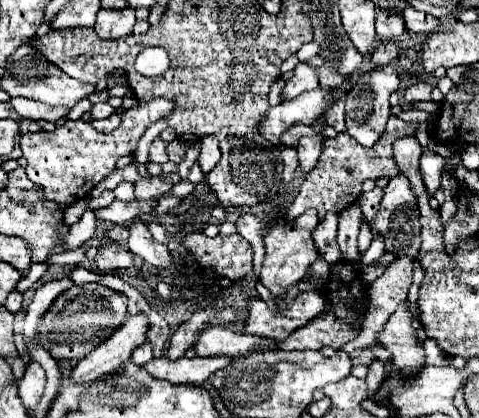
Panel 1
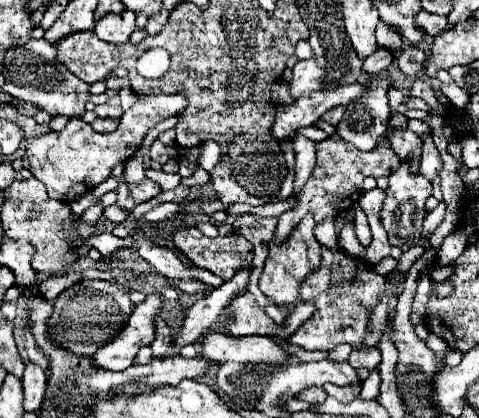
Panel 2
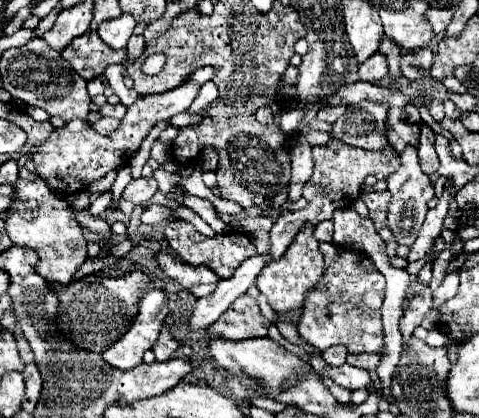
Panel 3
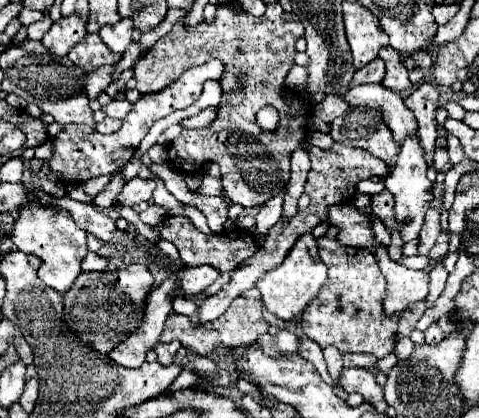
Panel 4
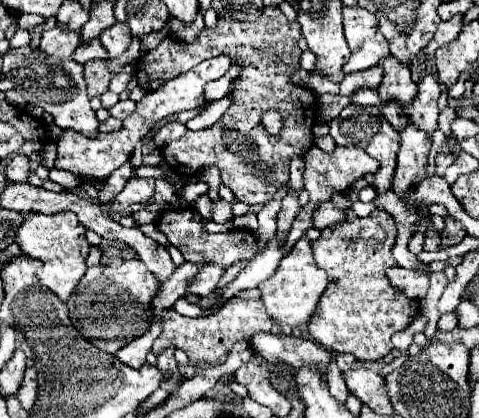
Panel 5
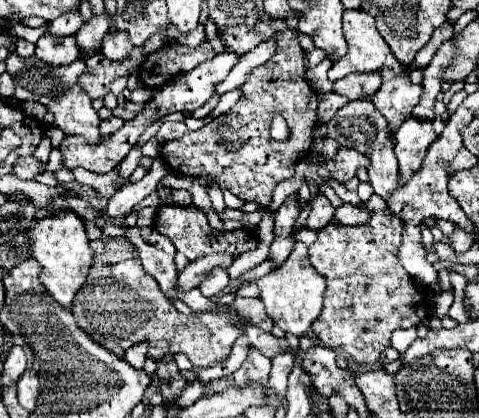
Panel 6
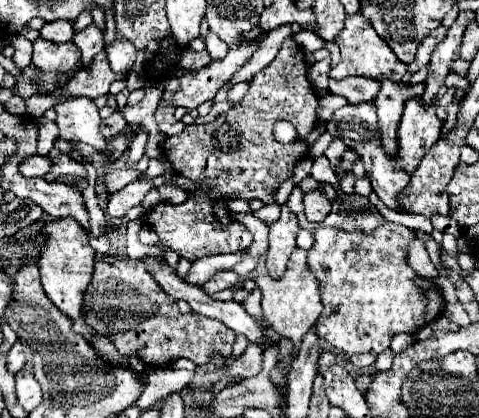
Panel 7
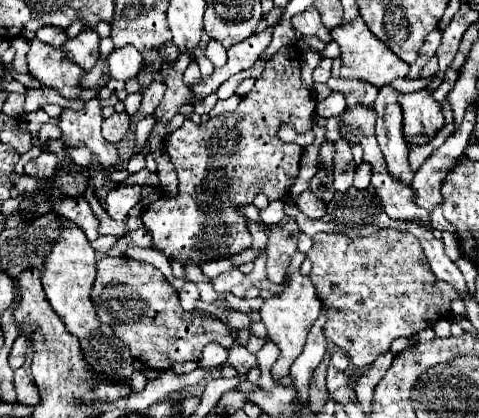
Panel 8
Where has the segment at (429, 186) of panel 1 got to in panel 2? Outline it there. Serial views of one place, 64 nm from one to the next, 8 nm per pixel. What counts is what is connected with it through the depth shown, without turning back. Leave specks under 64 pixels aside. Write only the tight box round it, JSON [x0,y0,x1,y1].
[420,136,442,182]

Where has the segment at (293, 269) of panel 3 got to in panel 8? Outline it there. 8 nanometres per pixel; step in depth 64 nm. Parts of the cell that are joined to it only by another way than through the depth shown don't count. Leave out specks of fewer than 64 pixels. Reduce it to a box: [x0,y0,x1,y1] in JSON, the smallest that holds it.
[260,252,322,380]

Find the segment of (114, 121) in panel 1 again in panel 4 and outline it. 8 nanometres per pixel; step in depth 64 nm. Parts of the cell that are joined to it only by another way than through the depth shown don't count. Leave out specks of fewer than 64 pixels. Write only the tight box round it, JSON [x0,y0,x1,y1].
[96,118,122,134]

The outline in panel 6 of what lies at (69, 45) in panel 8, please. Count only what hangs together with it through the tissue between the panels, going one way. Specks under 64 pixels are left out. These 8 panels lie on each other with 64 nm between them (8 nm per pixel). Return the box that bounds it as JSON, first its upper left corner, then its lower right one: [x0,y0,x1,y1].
[76,12,112,52]

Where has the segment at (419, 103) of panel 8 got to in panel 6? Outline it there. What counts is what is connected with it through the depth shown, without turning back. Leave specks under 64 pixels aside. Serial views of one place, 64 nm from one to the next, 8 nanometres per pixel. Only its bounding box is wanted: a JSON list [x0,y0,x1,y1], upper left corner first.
[394,116,436,186]

